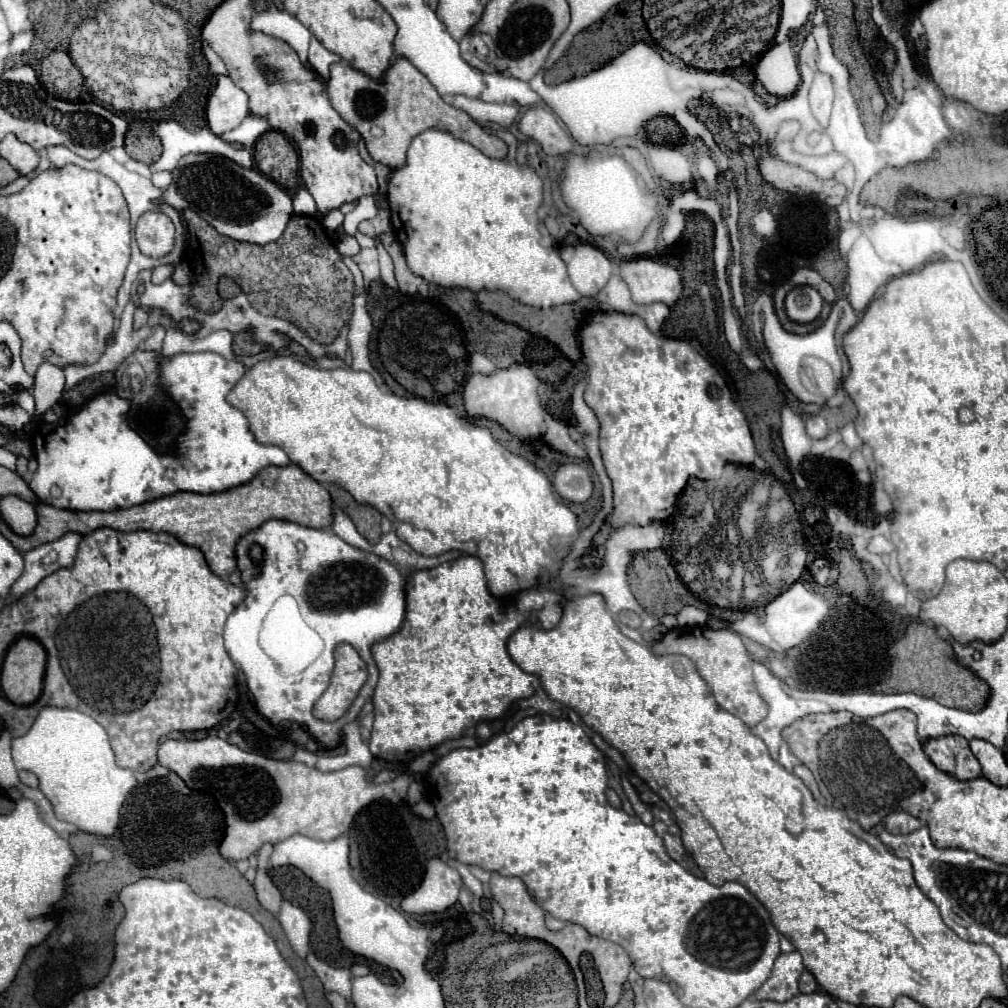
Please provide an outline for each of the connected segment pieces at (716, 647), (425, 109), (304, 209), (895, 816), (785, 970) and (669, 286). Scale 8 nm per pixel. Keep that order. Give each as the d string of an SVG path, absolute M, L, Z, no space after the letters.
M686 627L686 629L670 629L658 643L652 645L654 653L658 655L686 655L696 665L706 683L712 687L714 697L722 709L734 713L738 719L742 719L748 727L754 727L758 721L762 721L768 713L766 701L758 695L754 681L752 681L752 659L740 639L734 631L714 631L708 627Z
M398 57L380 81L346 65L346 61L332 63L328 99L338 115L362 135L372 159L386 165L388 169L398 169L406 163L406 149L410 141L422 133L422 129L446 129L488 157L506 157L506 143L502 139L488 135L468 113L444 103L434 85L404 57Z
M300 187L300 191L294 197L294 213L298 213L298 215L314 215L316 213L316 203L304 187Z
M894 811L884 819L884 827L890 833L912 833L914 829L922 827L922 821L916 819L914 815L910 815L910 813Z
M798 951L792 953L780 953L774 967L772 975L768 981L754 993L756 999L770 999L770 1001L788 1001L790 997L798 995L798 979L804 971L802 965L802 955Z
M632 259L620 263L620 277L628 283L634 301L638 303L666 303L678 301L682 291L680 273L666 263L652 259Z

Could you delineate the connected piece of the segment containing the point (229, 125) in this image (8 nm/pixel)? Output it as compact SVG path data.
M216 75L216 89L208 99L206 119L212 133L222 135L238 127L248 115L248 95L226 75Z

